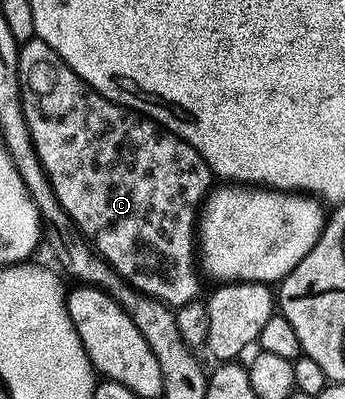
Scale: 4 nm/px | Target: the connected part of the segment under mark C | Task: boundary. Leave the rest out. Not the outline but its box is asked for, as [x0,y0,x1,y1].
[17,36,211,308]

